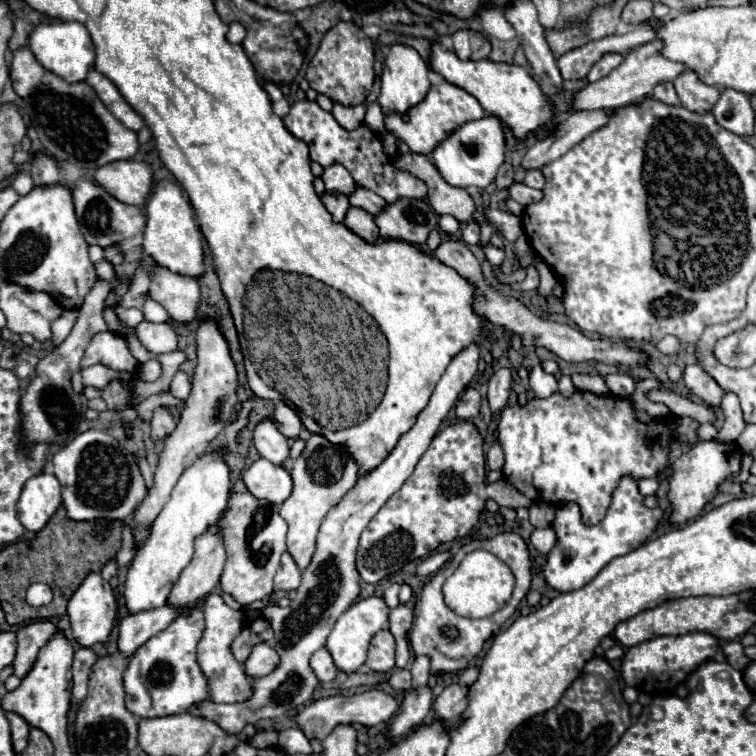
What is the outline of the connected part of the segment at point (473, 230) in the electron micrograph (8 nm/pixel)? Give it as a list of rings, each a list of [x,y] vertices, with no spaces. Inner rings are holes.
[[[469,220],[461,226],[461,238],[467,244],[479,244],[479,224],[475,220]]]

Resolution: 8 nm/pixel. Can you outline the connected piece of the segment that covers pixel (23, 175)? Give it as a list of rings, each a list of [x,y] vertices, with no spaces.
[[[17,170],[17,174],[11,178],[11,186],[15,188],[15,192],[17,194],[27,194],[31,188],[33,188],[33,180],[31,180],[31,176],[29,176],[29,172],[25,172],[25,170]]]

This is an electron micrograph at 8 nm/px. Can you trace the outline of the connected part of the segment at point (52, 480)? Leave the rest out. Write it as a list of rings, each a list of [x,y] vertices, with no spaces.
[[[41,472],[29,478],[23,488],[17,502],[19,522],[31,532],[39,532],[57,512],[61,502],[61,484],[57,476],[51,472]]]

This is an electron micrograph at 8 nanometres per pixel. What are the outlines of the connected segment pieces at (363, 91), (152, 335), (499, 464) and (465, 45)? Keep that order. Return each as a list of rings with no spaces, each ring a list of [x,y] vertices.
[[[339,22],[323,36],[319,50],[309,62],[305,78],[309,80],[315,92],[327,94],[333,102],[363,104],[371,92],[375,78],[373,62],[375,62],[373,40],[363,32],[363,28],[353,22]]]
[[[143,320],[135,328],[135,332],[137,332],[137,338],[141,340],[141,344],[155,354],[177,350],[177,332],[173,330],[173,326],[169,322]]]
[[[495,442],[495,444],[491,444],[491,448],[489,448],[489,452],[487,452],[487,466],[491,468],[491,470],[501,470],[503,468],[503,452],[501,452],[501,446]]]
[[[457,30],[453,36],[453,50],[461,60],[469,60],[471,58],[471,48],[469,48],[469,30]]]

